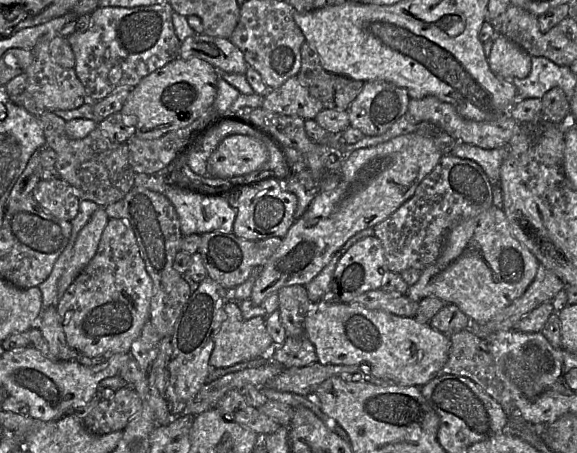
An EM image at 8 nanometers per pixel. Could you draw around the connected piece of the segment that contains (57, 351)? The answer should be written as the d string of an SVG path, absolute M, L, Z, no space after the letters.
M54 305L43 308L37 324L34 326L39 327L48 343L50 353L59 360L78 361L82 365L96 365L105 360L104 357L86 357L67 344L60 317Z

